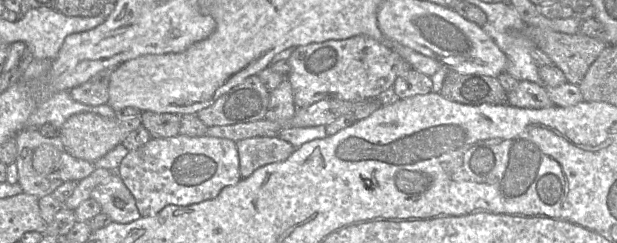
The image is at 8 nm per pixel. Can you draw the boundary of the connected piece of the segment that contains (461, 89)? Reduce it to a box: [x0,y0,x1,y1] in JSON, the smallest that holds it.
[439,69,507,105]

